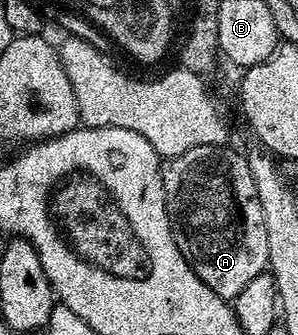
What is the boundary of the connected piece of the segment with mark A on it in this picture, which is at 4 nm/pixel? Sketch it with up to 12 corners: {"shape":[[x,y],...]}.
{"shape":[[199,146],[163,163],[192,270],[234,300],[268,267],[245,155]]}

